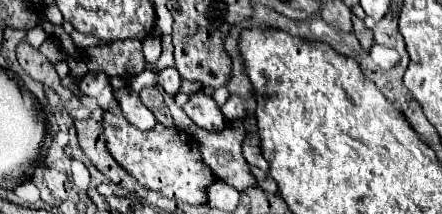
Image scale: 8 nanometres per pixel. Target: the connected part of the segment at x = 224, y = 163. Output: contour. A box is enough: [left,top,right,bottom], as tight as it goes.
[155,85,259,191]

